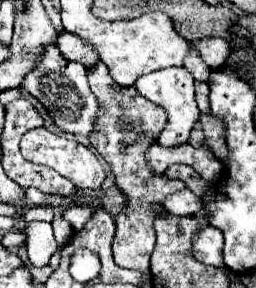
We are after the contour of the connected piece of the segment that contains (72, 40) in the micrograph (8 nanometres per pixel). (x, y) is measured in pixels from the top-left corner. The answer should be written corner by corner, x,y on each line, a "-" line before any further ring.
62,33
56,41
56,47
60,49
62,57
66,61
74,61
74,63
82,63
86,69
90,69
90,65
96,65
98,63
98,57
96,53
92,51
92,45
82,41
80,37
74,37
70,33

